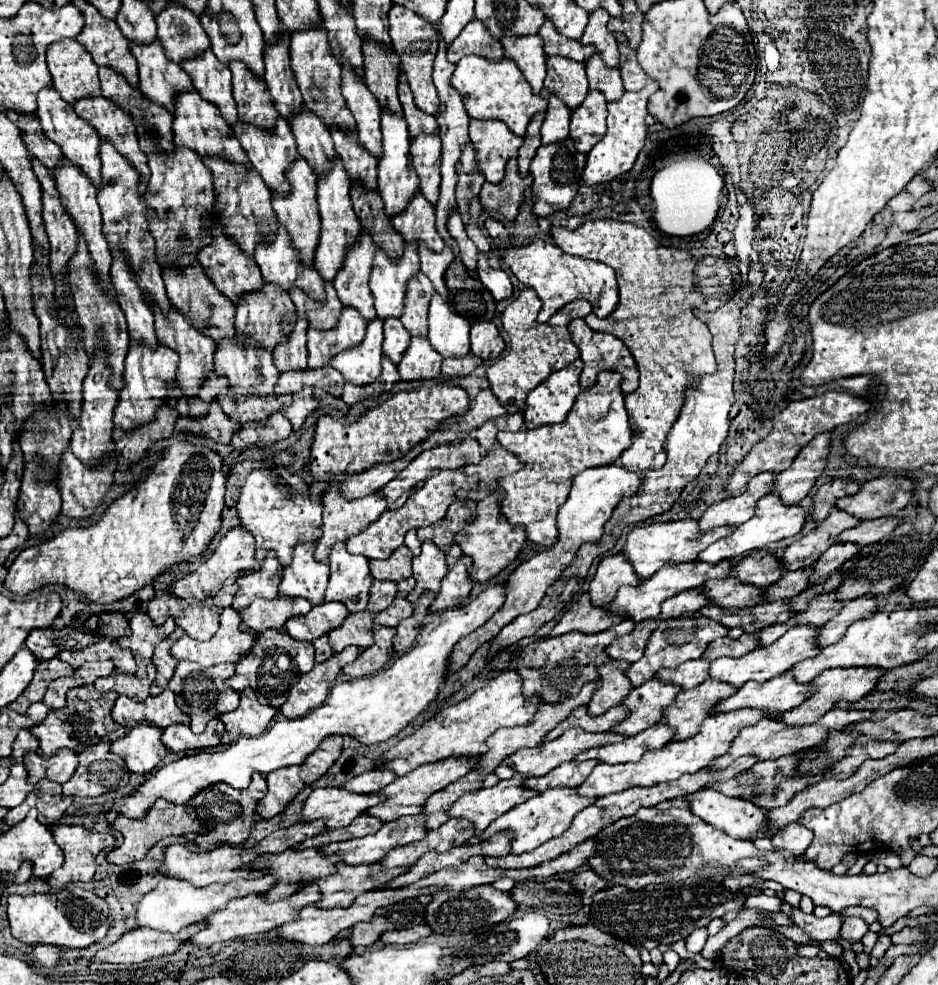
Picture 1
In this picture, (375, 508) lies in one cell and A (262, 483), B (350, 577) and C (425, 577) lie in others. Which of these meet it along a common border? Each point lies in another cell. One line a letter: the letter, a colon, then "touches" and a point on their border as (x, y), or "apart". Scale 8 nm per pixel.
A: touches (322, 522)
B: touches (333, 546)
C: apart

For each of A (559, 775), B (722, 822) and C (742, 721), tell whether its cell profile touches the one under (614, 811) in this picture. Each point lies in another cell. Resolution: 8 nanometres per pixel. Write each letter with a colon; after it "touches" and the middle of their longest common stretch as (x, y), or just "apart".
A: apart
B: touches (695, 792)
C: touches (654, 783)

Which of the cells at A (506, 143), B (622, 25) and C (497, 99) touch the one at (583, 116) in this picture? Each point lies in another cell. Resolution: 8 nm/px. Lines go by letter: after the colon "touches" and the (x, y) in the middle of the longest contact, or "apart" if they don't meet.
A: apart
B: apart
C: apart

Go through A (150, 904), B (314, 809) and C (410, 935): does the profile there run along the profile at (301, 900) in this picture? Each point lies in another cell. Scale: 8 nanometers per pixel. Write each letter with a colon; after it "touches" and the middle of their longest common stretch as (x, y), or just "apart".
A: touches (230, 901)
B: apart
C: apart

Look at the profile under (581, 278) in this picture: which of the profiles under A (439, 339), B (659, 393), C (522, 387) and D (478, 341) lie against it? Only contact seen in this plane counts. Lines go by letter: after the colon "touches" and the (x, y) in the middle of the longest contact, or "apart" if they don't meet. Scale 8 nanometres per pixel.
A: apart
B: touches (600, 262)
C: touches (581, 299)
D: apart

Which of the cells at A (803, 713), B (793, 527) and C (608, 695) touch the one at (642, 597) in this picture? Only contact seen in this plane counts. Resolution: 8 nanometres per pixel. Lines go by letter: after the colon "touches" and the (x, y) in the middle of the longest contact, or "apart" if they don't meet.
A: apart
B: touches (714, 563)
C: apart

